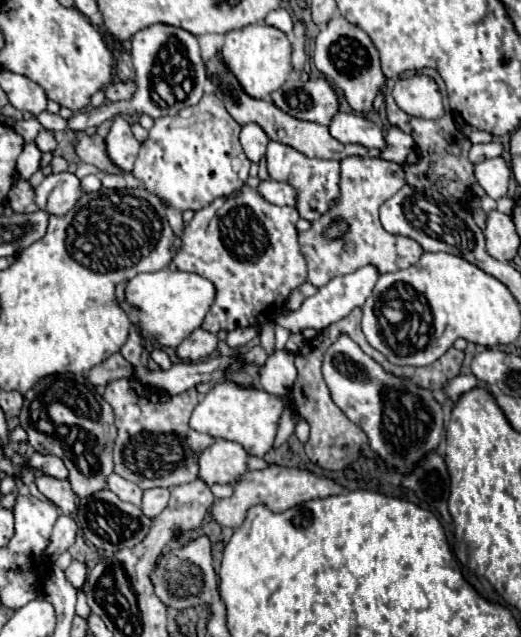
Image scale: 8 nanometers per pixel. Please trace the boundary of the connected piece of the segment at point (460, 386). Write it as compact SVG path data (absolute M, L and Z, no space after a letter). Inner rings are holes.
M457 375L455 379L451 379L451 381L447 383L445 391L447 391L449 399L455 403L455 401L459 399L459 395L463 395L465 391L469 391L469 389L473 389L473 387L481 387L481 383L479 383L475 377L471 377L471 375Z

